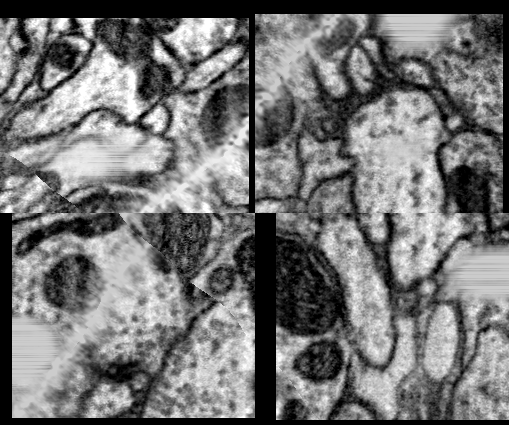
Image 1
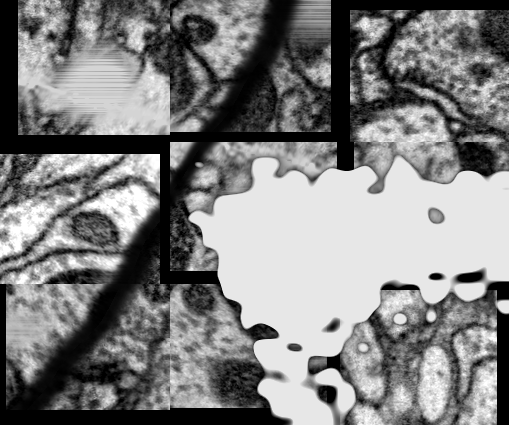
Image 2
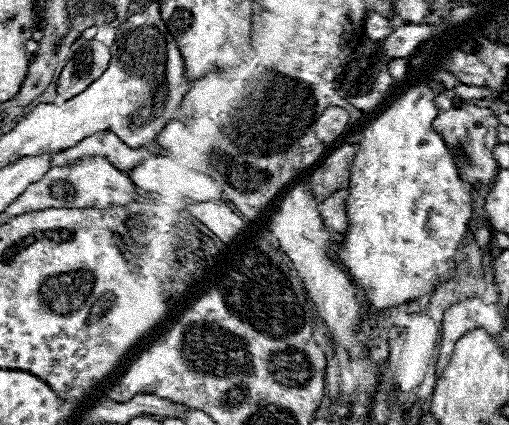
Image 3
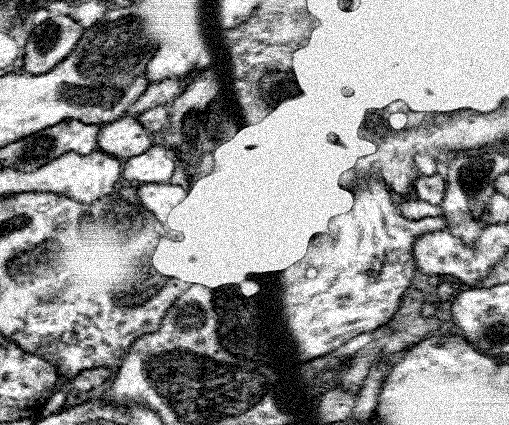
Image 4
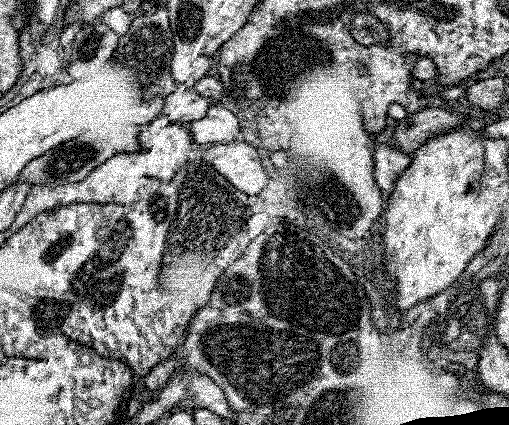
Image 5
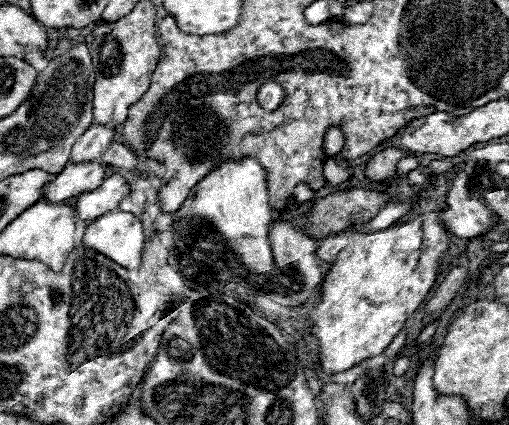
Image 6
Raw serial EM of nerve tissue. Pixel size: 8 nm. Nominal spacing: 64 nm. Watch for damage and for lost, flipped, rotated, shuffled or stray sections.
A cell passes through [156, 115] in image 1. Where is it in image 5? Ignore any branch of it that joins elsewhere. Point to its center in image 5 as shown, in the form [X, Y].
[211, 87]

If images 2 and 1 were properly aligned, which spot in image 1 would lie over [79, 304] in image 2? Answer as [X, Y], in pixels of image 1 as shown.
[38, 278]

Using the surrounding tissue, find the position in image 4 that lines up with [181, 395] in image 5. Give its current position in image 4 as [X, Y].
[111, 407]

